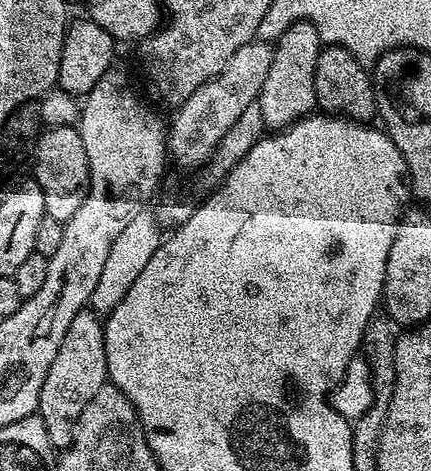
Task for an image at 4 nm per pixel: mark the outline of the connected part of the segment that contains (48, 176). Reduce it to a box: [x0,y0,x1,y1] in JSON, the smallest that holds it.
[34,125,90,224]

